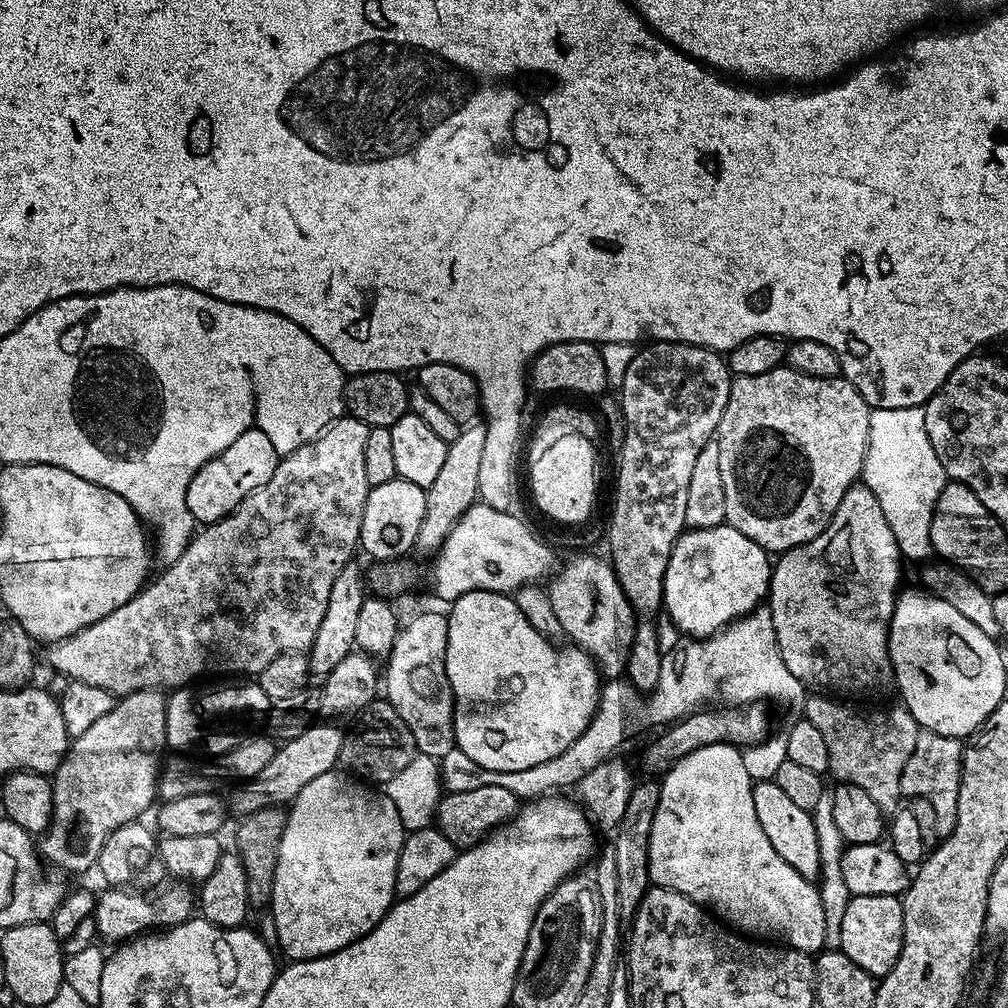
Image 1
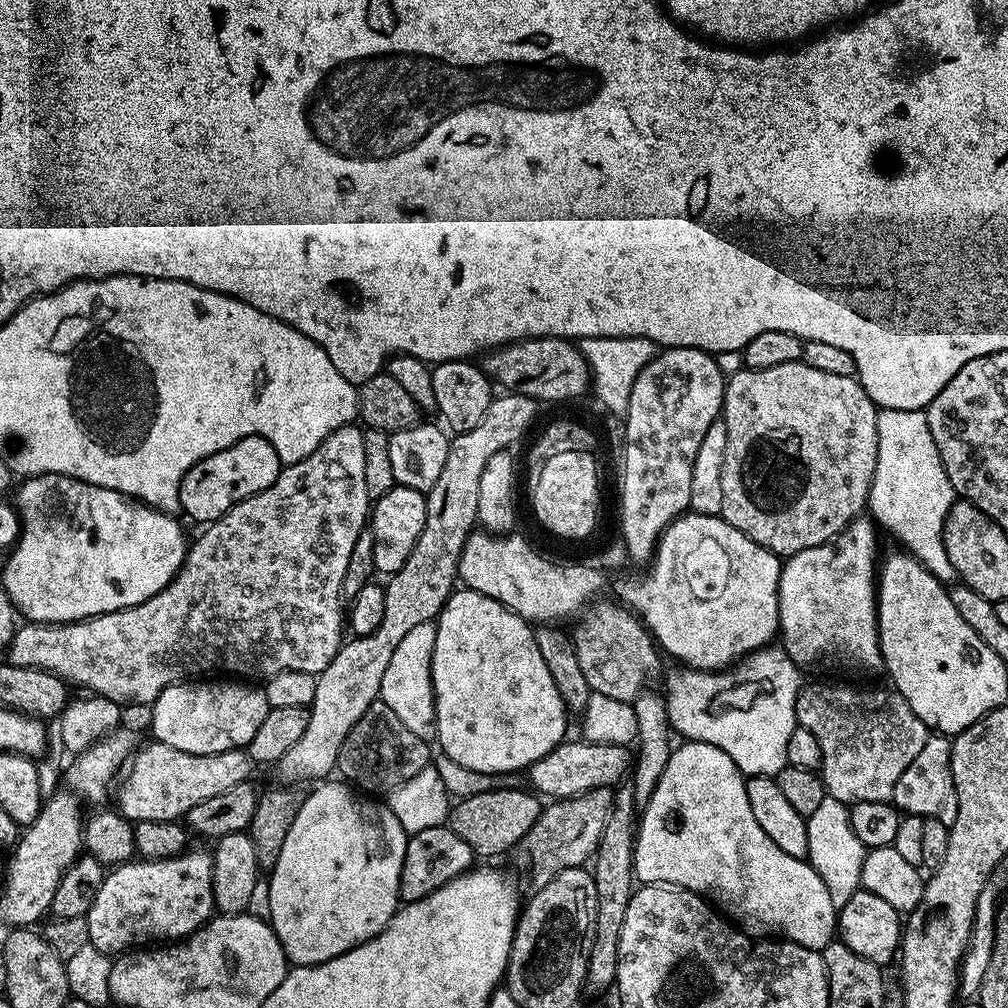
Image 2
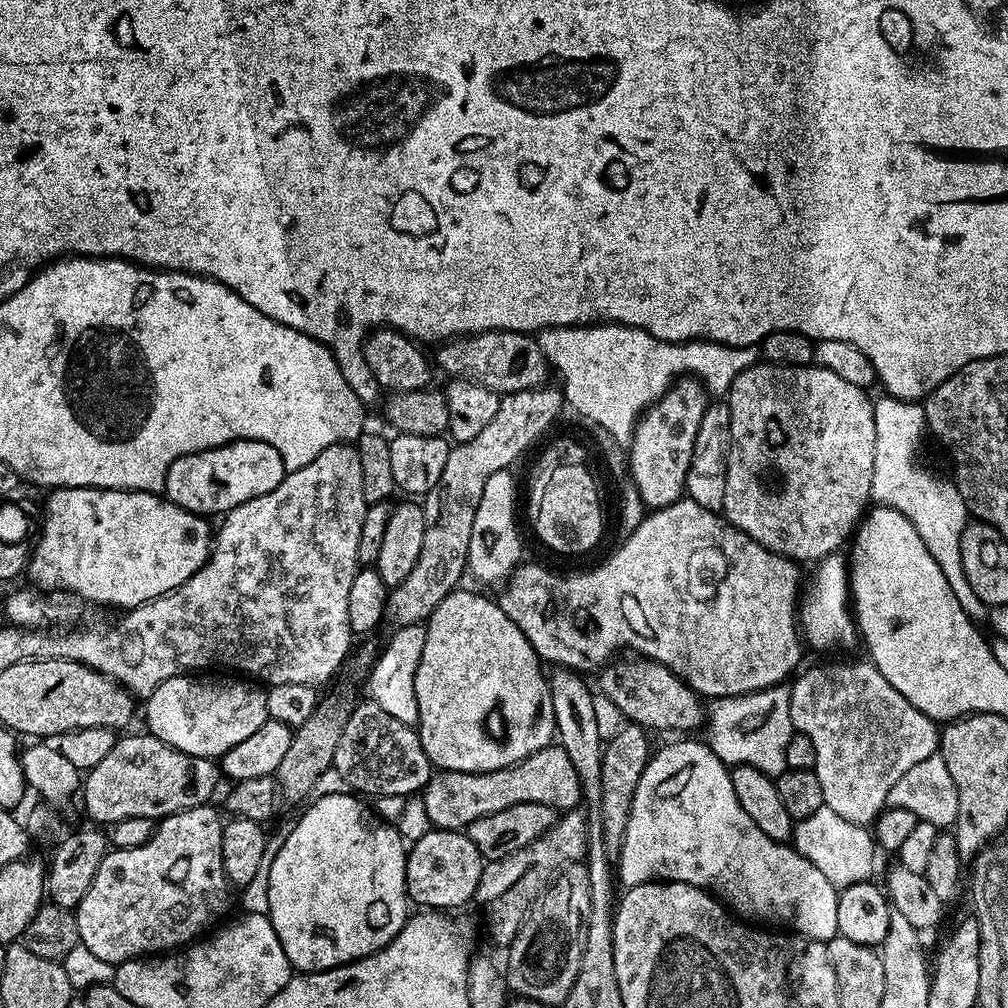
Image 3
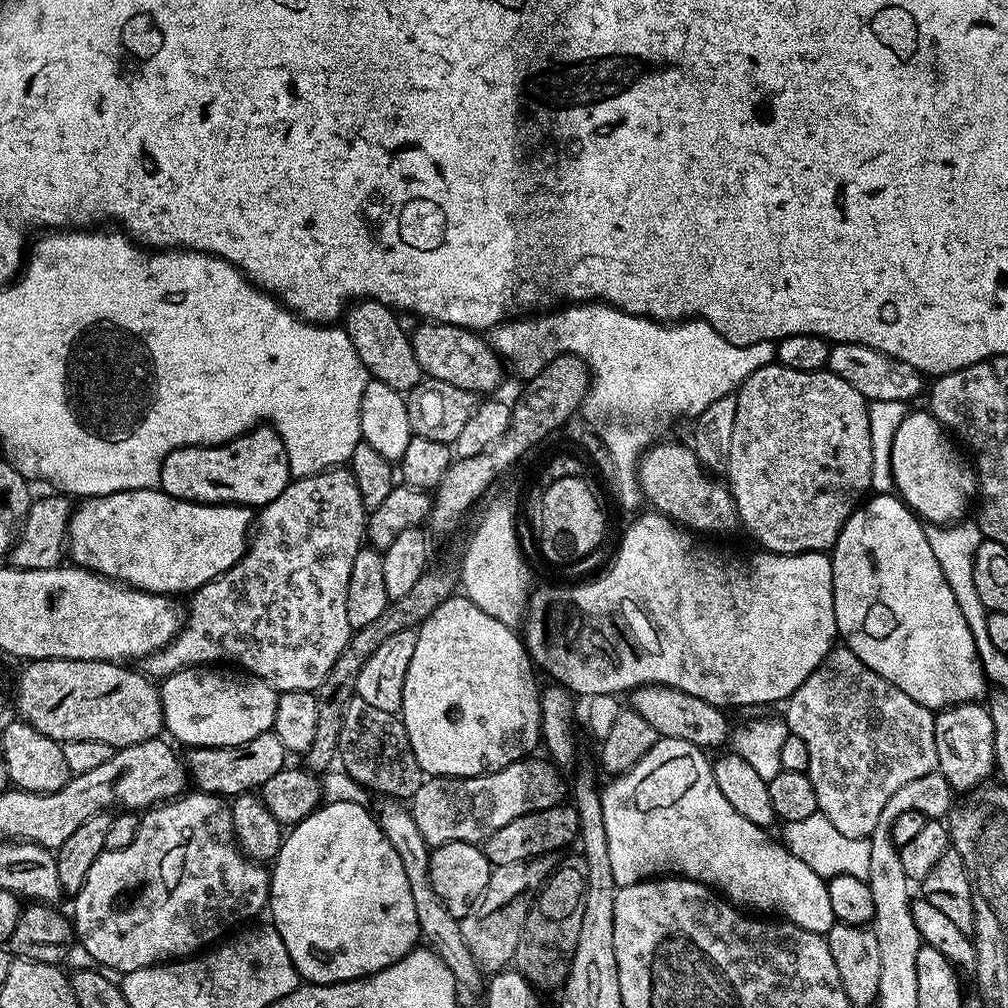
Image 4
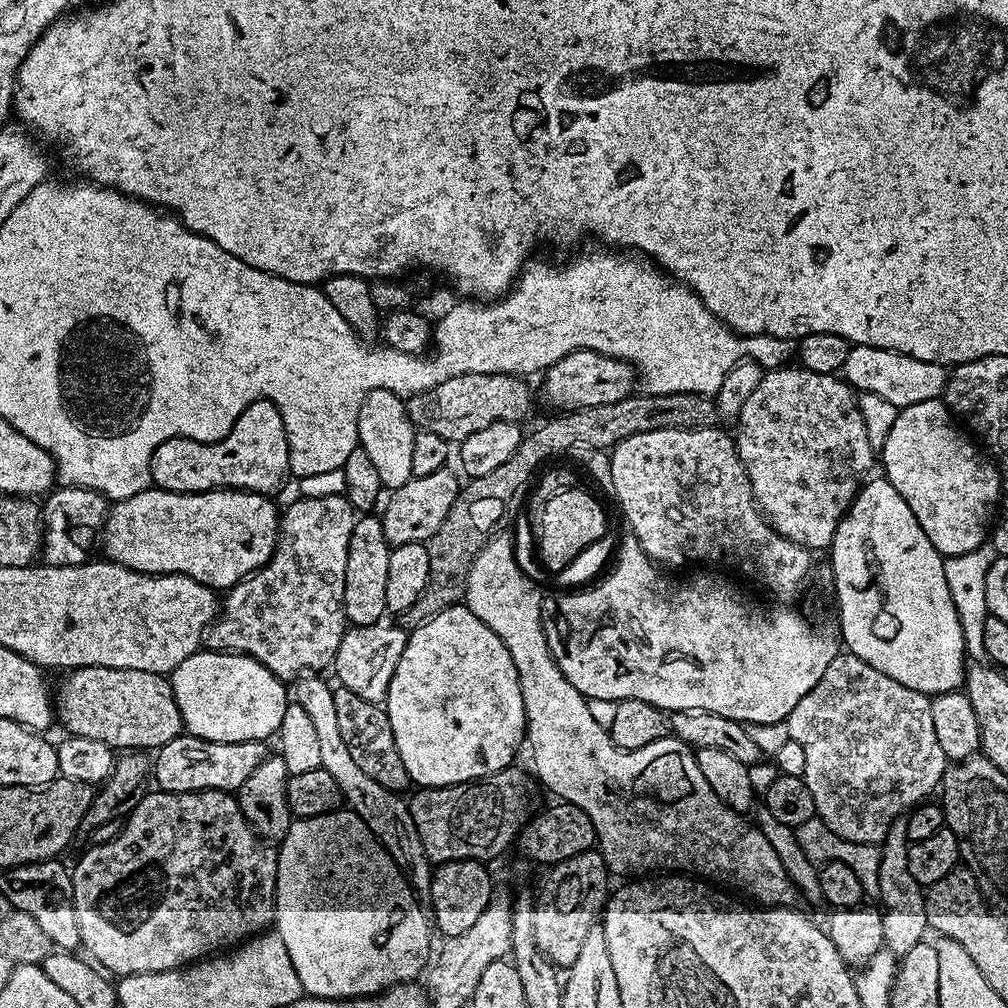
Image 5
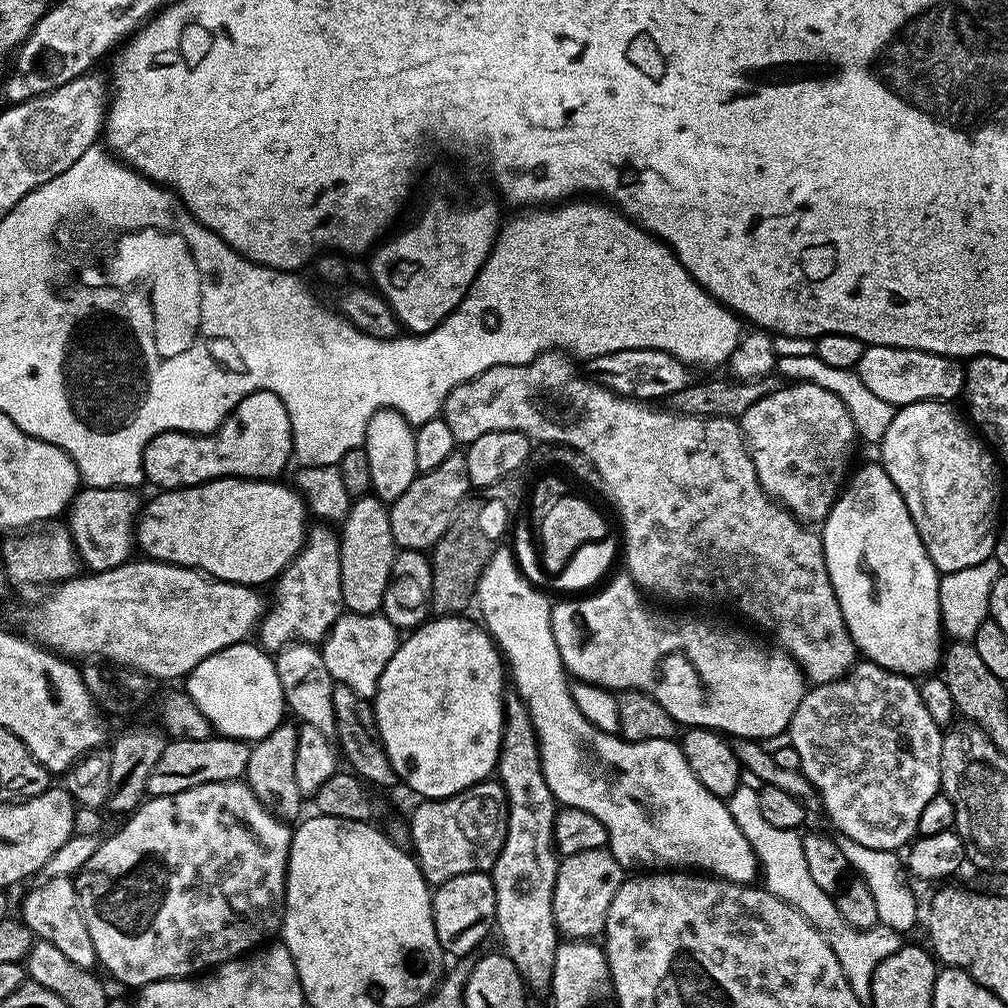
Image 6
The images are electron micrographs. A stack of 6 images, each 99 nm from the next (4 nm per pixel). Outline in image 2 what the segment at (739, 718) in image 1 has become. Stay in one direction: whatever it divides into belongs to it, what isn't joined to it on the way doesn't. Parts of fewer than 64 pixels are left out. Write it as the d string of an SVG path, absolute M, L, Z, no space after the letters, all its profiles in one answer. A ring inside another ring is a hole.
M583 738L569 739L559 744L550 754L538 758L531 768L527 769L526 776L533 789L541 797L552 800L565 800L584 794L595 788L612 788L619 785L620 780L629 775L634 764L634 752L627 744L599 744Z

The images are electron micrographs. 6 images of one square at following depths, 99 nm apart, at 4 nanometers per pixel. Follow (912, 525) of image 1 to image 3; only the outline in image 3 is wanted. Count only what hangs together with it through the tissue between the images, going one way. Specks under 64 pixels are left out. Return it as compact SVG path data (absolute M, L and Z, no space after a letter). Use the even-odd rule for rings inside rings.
M887 394L881 397L872 405L876 431L872 500L910 518L922 542L926 542L926 550L930 550L934 562L942 566L942 574L946 574L946 582L950 582L950 590L954 590L954 598L958 598L962 610L966 610L972 621L983 621L988 615L989 605L974 594L974 586L966 582L966 570L962 570L962 530L970 522L966 502L951 479L939 480L934 473L927 472L916 457L920 452L920 439L926 436L923 403L895 400Z

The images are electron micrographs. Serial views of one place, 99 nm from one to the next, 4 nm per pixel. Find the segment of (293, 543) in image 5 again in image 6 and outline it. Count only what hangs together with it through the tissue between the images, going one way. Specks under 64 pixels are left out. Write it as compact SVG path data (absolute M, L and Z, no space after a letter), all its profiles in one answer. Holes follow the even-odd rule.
M324 522L316 525L309 527L300 552L276 577L274 587L271 589L271 591L273 590L272 600L270 596L270 603L258 625L258 643L269 653L275 654L286 645L297 642L319 645L328 637L328 632L334 626L334 622L345 611L344 599L342 598L340 538L337 529Z

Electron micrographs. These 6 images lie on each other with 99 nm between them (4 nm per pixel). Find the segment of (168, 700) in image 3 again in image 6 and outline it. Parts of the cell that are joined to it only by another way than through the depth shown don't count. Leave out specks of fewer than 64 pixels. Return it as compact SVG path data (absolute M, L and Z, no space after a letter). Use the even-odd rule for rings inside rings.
M259 643L226 646L210 658L202 658L186 677L188 697L206 714L219 735L232 740L255 742L266 738L286 716L282 682L278 682L275 659Z

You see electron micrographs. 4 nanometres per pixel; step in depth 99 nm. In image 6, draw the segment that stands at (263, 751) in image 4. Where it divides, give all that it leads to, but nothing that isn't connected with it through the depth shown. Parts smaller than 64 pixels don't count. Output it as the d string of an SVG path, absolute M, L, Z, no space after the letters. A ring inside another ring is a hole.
M213 734L208 740L173 739L165 743L162 758L158 758L158 762L154 762L154 770L150 770L147 795L179 798L182 790L190 790L194 786L238 780L244 776L246 762L250 762L250 747L243 740L232 740L219 734Z

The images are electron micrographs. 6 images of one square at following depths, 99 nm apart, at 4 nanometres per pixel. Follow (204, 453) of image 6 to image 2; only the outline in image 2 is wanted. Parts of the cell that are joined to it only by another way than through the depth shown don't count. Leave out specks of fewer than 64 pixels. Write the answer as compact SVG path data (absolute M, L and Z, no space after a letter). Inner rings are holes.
M247 436L210 458L202 458L184 476L180 483L180 506L183 515L192 520L211 522L222 518L235 504L266 490L278 478L281 470L280 459L261 436Z

